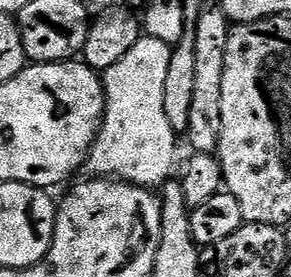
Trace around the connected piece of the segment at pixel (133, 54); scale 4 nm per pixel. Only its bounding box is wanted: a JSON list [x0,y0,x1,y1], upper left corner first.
[89,35,179,191]

